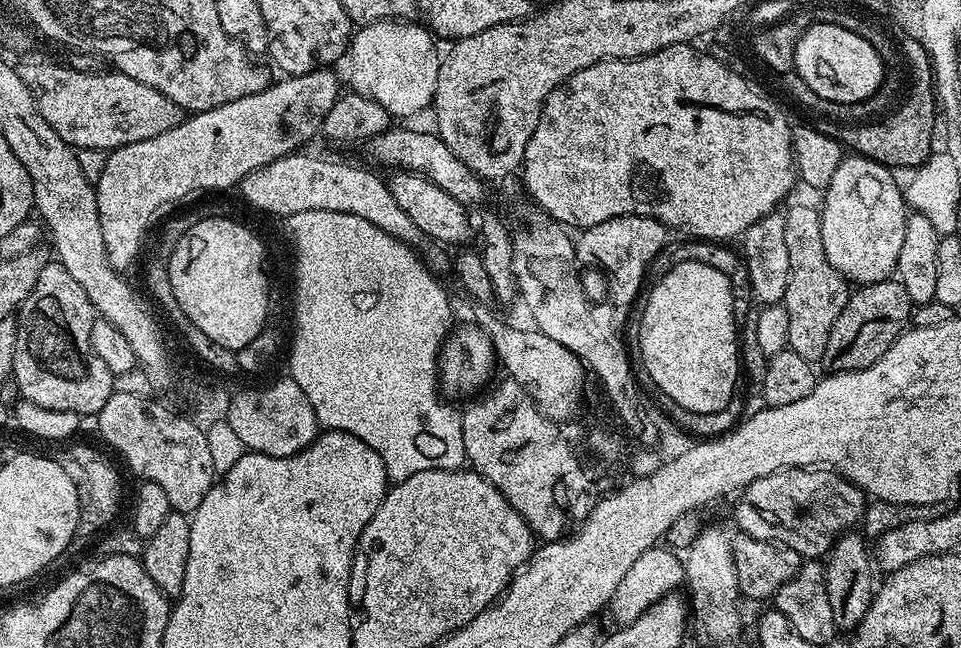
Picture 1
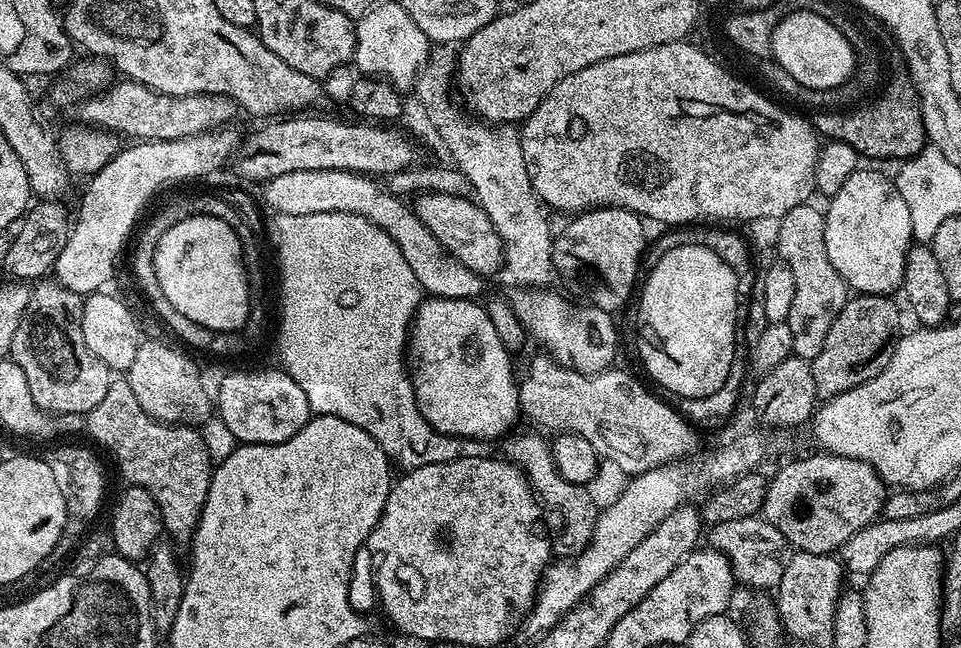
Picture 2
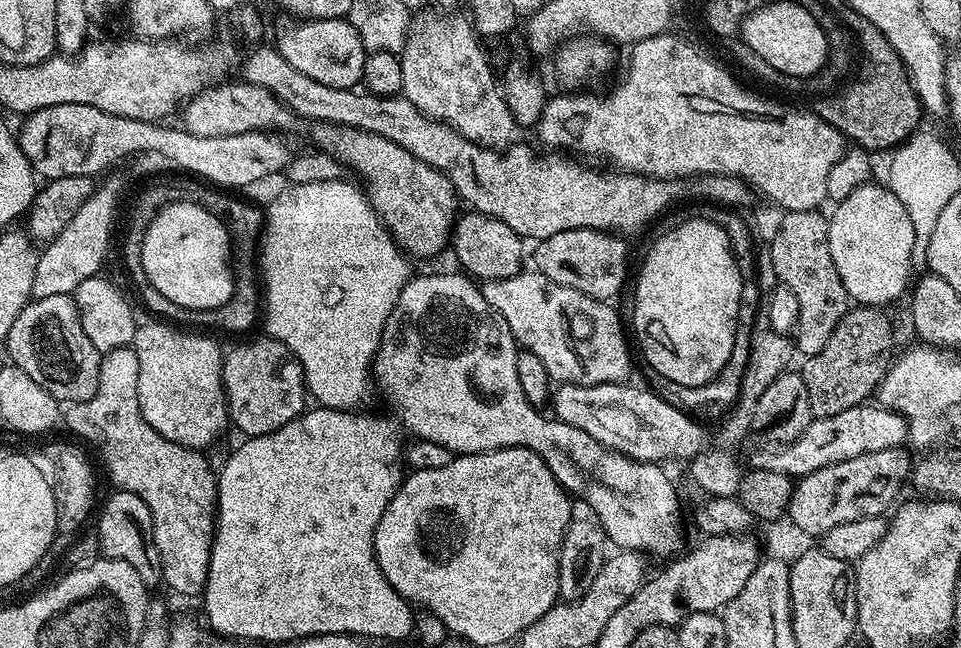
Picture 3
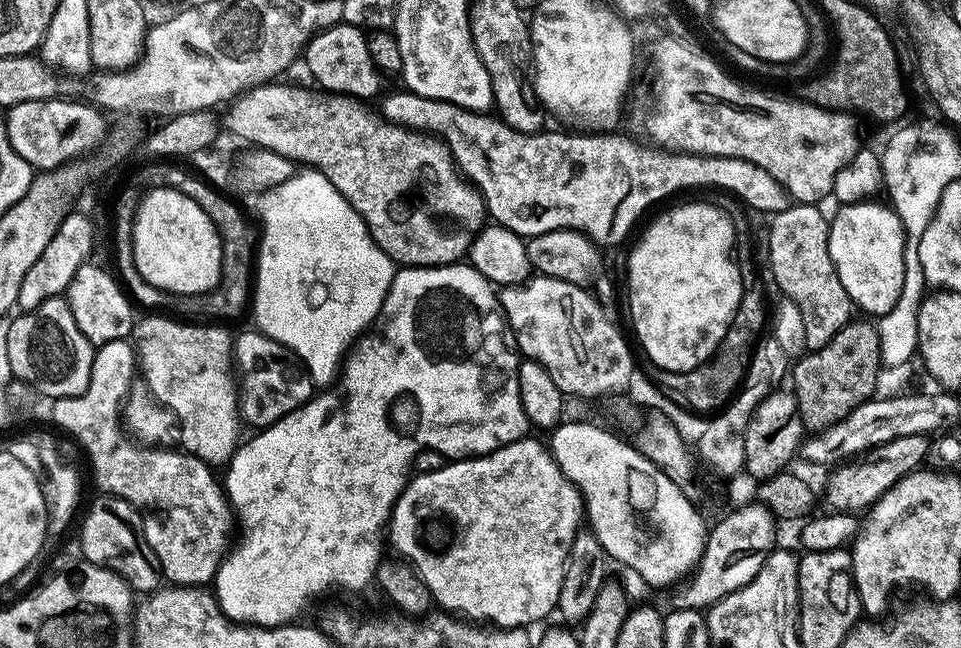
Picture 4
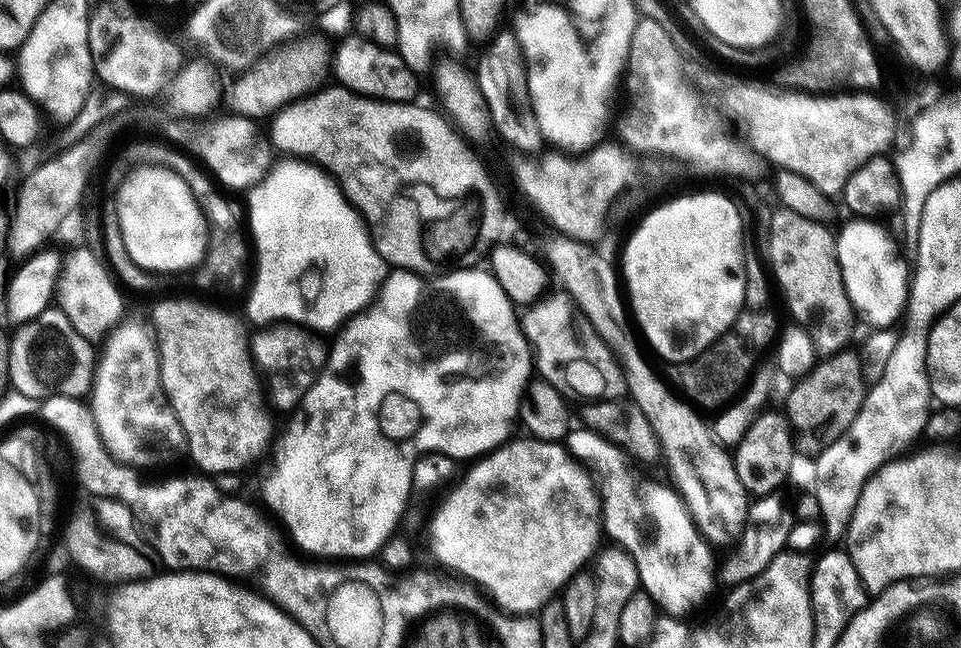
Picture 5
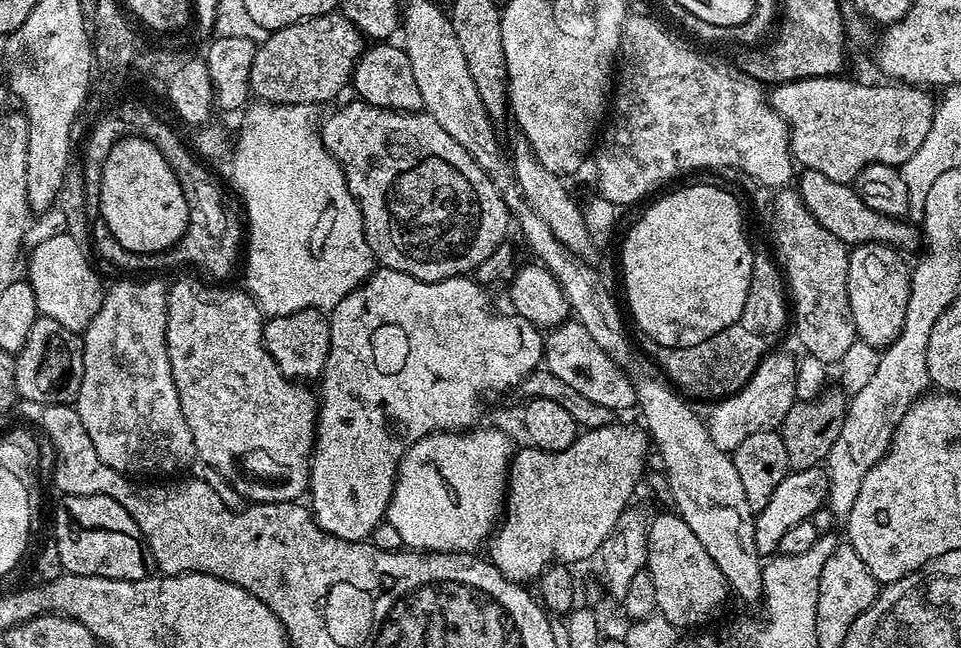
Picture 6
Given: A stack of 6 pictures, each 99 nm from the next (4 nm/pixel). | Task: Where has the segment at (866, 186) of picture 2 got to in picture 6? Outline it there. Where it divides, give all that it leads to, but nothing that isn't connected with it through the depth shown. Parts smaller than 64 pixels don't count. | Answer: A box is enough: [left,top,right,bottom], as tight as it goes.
[848,244,912,349]

